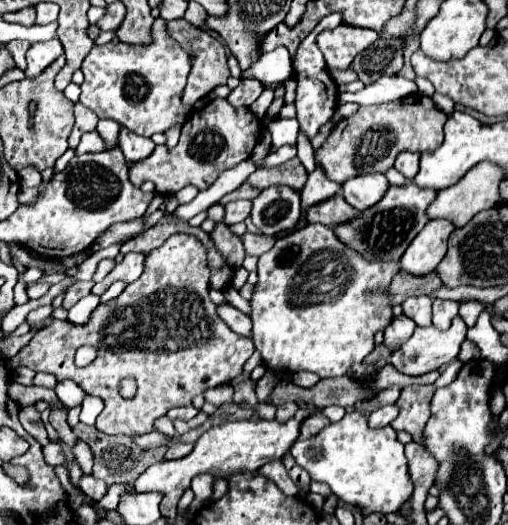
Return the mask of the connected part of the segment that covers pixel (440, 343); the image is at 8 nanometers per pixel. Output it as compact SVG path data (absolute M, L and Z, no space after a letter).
M456 316L452 320L452 326L448 330L438 330L434 326L424 326L424 328L418 326L414 330L414 334L398 350L394 350L388 360L378 360L376 366L384 368L386 364L392 364L396 370L400 370L406 376L420 376L420 374L426 374L430 370L436 370L442 364L448 364L448 362L452 362L458 356L460 344L466 338L466 330L468 328L466 328L466 324L464 324L464 320L460 316Z

